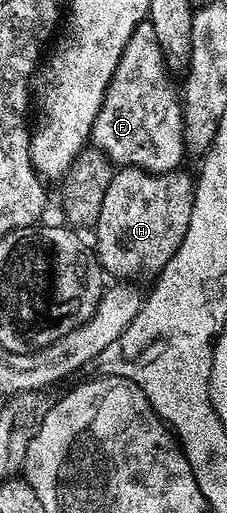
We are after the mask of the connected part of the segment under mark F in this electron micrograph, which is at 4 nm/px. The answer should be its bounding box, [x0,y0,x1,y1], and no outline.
[90,21,188,173]

